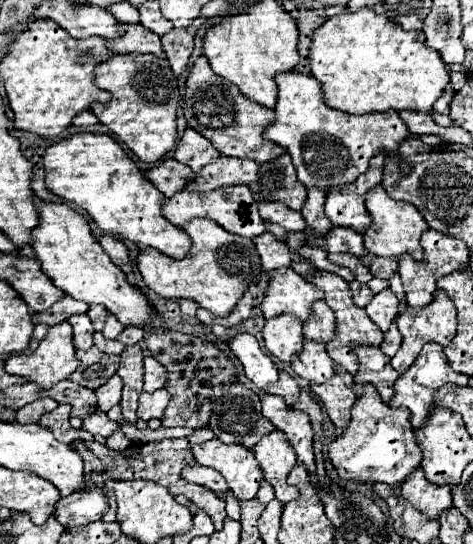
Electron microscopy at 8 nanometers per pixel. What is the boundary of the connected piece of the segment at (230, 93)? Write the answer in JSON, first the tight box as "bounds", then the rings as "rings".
{"bounds":[183,55,285,163],"rings":[[[205,55],[197,57],[197,61],[193,63],[185,87],[187,89],[183,95],[183,115],[187,119],[187,125],[207,137],[221,155],[249,157],[257,163],[267,163],[285,153],[279,145],[261,137],[263,129],[273,121],[273,109],[267,109],[265,105],[253,103],[251,99],[243,97],[237,87],[229,85],[229,81],[213,73]]]}

